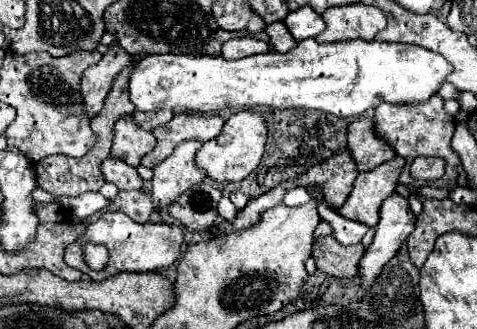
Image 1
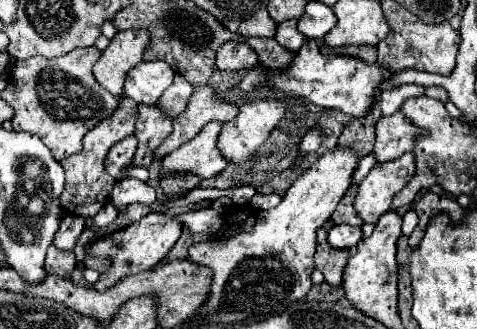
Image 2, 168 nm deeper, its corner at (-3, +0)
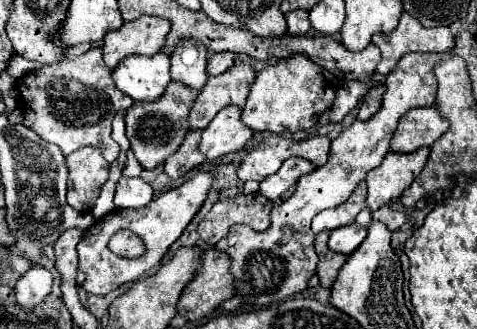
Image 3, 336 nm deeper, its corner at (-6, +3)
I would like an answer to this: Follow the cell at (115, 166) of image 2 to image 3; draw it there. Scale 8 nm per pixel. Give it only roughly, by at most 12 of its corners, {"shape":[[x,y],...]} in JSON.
{"shape":[[99,47],[19,79],[23,125],[63,155],[109,163],[117,111]]}

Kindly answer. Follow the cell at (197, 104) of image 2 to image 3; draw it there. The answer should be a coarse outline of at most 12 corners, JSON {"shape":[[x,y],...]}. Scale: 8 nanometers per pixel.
{"shape":[[249,61],[209,77],[189,127],[205,129],[227,105],[243,107],[255,81]]}

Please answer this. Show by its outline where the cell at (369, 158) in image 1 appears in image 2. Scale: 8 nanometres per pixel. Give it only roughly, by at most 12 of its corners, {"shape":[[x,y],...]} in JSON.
{"shape":[[400,112],[376,120],[376,162],[410,152],[420,132]]}

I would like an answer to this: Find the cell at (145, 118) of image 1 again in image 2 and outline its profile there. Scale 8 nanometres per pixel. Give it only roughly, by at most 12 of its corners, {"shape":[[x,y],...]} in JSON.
{"shape":[[178,74],[158,108],[172,120],[184,112],[194,86]]}

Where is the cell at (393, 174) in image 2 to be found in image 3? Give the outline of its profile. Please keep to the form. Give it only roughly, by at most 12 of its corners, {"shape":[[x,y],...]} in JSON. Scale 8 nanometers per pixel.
{"shape":[[429,147],[389,151],[367,173],[367,207],[397,201],[421,173]]}

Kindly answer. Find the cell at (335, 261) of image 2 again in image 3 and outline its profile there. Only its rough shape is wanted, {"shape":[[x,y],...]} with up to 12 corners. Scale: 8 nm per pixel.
{"shape":[[329,233],[315,237],[319,285],[329,289],[347,257],[327,249]]}

